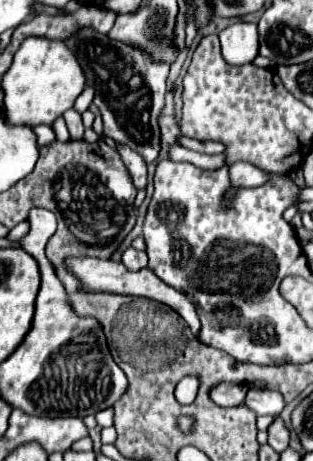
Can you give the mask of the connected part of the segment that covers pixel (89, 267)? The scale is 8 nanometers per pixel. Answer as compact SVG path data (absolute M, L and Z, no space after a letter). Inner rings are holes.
M68 257L64 261L66 269L80 281L82 291L88 293L112 293L112 295L132 295L132 297L146 297L146 299L154 299L158 303L164 303L168 307L172 307L192 329L194 335L200 333L200 321L198 321L198 313L194 303L180 291L176 291L174 287L166 285L162 279L158 279L154 275L154 271L150 267L144 267L140 271L128 271L124 267L124 263L120 261L112 261L112 259L76 259L76 257Z

